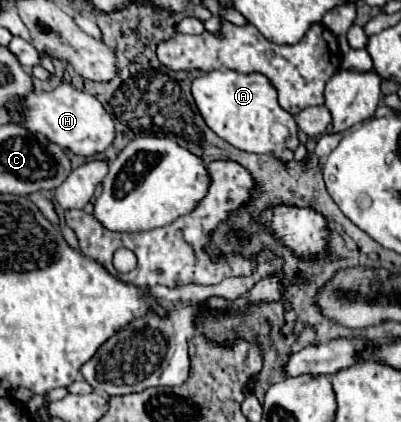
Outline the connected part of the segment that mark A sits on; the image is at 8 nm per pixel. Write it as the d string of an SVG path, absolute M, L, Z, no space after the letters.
M210 71L192 81L192 95L196 107L206 121L206 125L224 141L232 143L236 149L248 153L272 153L282 147L296 151L298 147L298 125L294 115L280 109L276 99L276 89L264 75L252 73L242 75L236 71Z

